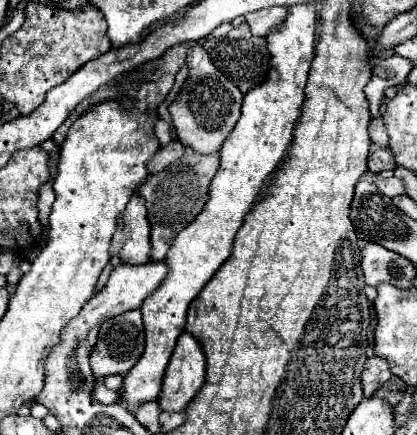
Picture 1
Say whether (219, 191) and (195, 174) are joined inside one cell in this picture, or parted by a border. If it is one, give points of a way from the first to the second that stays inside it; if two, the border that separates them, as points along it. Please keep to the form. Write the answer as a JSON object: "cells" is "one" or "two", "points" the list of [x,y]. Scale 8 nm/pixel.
{"cells":"two","points":[[168,253],[176,236],[196,219],[196,216],[202,212],[206,202],[208,202],[210,184],[220,169],[221,151]]}

